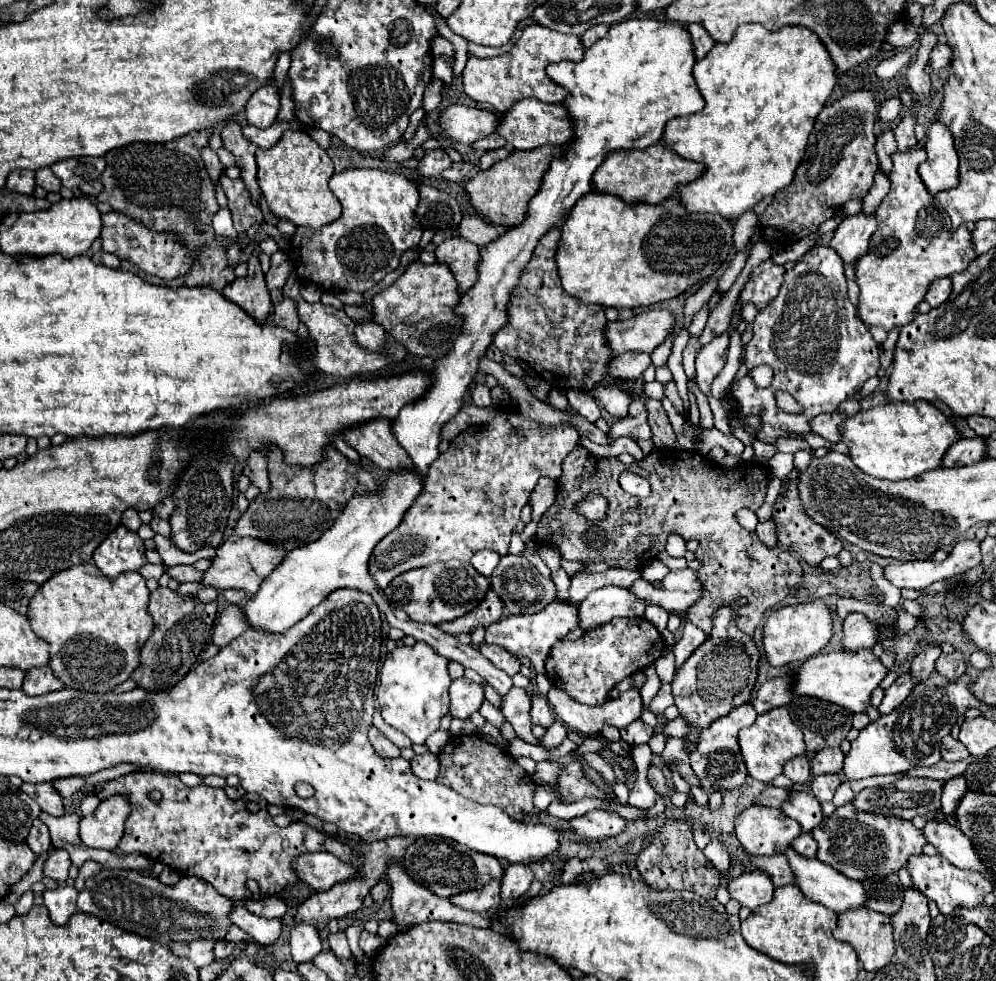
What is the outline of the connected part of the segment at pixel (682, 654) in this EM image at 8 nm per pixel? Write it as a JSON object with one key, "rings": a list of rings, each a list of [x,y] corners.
{"rings":[[[686,620],[686,624],[684,624],[684,634],[682,634],[682,638],[676,642],[676,646],[672,648],[674,654],[676,654],[676,666],[682,666],[684,660],[686,660],[704,640],[706,640],[706,634],[704,634],[698,626],[694,626],[690,620]]]}

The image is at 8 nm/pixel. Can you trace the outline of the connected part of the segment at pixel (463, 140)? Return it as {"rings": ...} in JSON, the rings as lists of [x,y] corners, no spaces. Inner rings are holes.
{"rings":[[[460,104],[446,108],[440,116],[440,126],[444,136],[456,144],[474,144],[478,138],[494,134],[498,122],[500,114]]]}

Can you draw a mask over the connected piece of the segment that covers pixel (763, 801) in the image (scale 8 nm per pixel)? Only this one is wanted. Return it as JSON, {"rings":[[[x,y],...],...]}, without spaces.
{"rings":[[[768,786],[766,790],[760,792],[760,796],[754,798],[752,804],[758,804],[758,806],[776,806],[780,808],[782,802],[790,796],[790,790],[788,788],[774,788],[774,786]]]}

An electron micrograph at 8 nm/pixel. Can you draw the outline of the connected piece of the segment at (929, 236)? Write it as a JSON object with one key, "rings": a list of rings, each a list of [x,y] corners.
{"rings":[[[924,148],[894,154],[894,168],[888,176],[892,186],[876,210],[878,228],[870,240],[872,250],[856,262],[860,286],[858,316],[864,324],[882,326],[888,332],[914,320],[914,312],[924,300],[930,282],[966,270],[976,258],[970,230],[966,226],[952,230],[946,210],[938,208],[938,202],[936,208],[932,208],[936,198],[926,192],[918,176],[918,164],[922,164],[922,160],[926,160]]]}

